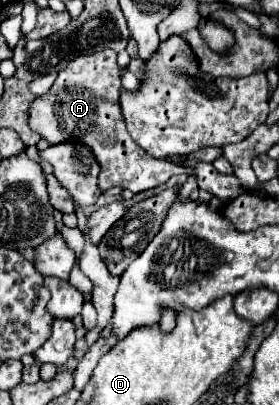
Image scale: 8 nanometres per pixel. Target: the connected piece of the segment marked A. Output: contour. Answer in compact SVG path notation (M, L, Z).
M113 49L81 55L73 59L63 71L59 71L59 77L51 87L51 91L33 101L29 113L33 131L41 133L41 137L45 137L51 145L59 141L81 141L83 145L87 145L101 163L101 175L99 175L101 191L121 185L133 193L139 193L163 185L171 175L195 173L199 179L199 189L217 195L219 199L223 199L223 203L229 203L229 199L235 199L237 195L245 193L235 175L219 175L215 167L209 163L199 163L195 169L185 169L167 159L163 161L155 159L131 139L119 107L121 67L117 65L115 55L117 53Z

